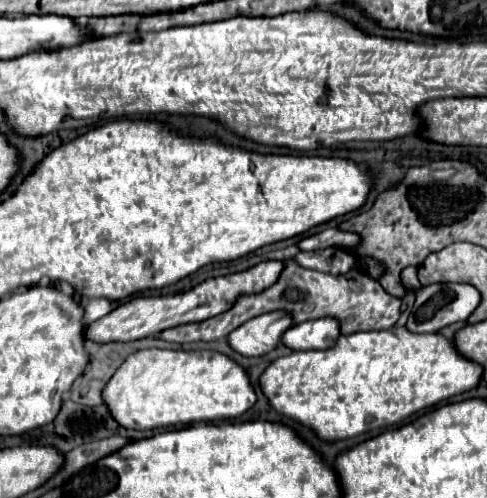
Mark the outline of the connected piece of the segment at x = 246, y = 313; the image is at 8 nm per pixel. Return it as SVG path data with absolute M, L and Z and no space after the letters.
M293 260L285 262L283 272L279 274L277 282L269 286L267 290L259 294L245 294L239 296L237 302L223 314L217 314L215 318L207 318L203 322L191 322L191 324L181 324L169 330L159 332L155 338L165 340L165 342L177 342L177 344L189 344L189 342L213 342L213 340L223 340L229 336L231 330L239 328L243 322L273 312L273 310L285 310L293 316L293 322L307 322L307 320L317 320L317 318L335 318L341 324L341 334L353 334L361 330L389 330L395 326L399 320L399 306L401 300L387 294L377 280L371 276L365 276L365 280L353 280L349 276L333 276L317 270L307 270L299 268Z

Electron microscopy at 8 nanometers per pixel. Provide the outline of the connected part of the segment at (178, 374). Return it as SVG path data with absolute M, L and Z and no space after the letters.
M159 348L139 350L127 356L127 360L119 366L113 378L105 384L101 398L107 404L113 420L123 428L131 428L131 430L153 430L159 426L237 418L243 412L247 412L257 400L249 384L247 372L241 366L237 366L231 358L213 350L185 352L185 350L159 350Z

